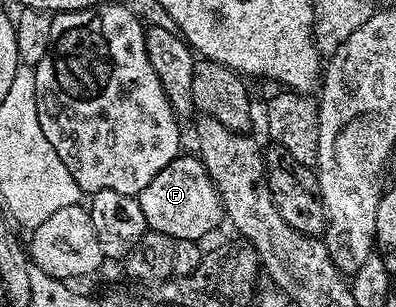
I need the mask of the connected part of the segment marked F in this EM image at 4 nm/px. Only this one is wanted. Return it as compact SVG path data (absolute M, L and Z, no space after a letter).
M180 155L174 157L165 167L153 175L153 183L137 194L141 215L145 215L148 230L161 235L169 235L175 241L202 242L219 224L224 224L223 200L209 179L207 168L198 156Z

